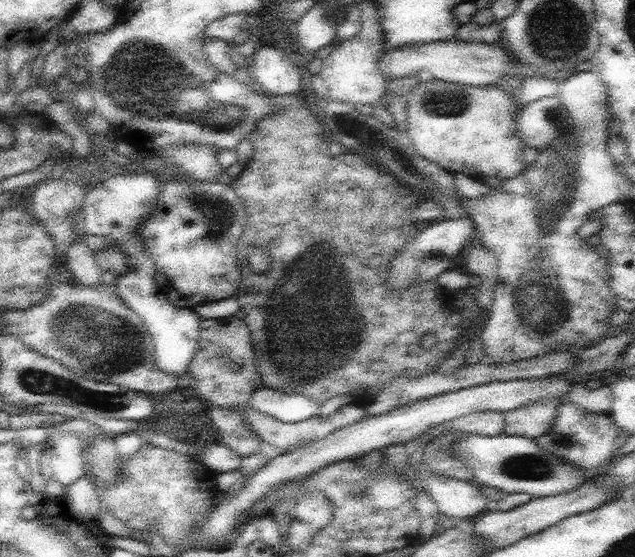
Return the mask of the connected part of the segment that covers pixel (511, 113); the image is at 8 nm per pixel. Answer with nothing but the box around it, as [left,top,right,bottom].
[406,75,560,181]

